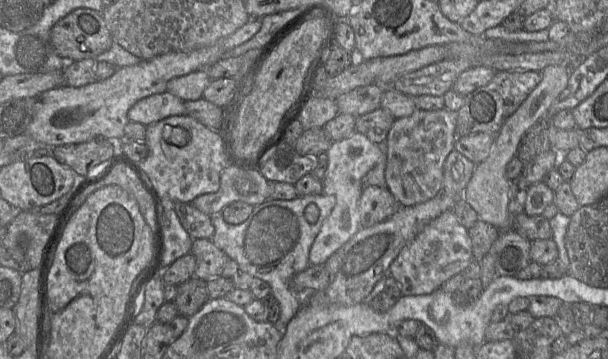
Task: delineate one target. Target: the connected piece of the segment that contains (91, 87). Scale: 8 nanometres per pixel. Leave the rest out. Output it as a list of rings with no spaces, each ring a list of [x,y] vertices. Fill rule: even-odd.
[[[250,18],[232,34],[219,39],[211,46],[189,52],[169,52],[136,65],[120,67],[109,78],[94,81],[81,87],[62,84],[36,98],[34,116],[24,134],[50,148],[60,145],[77,144],[95,137],[120,141],[125,138],[124,128],[129,122],[128,111],[139,100],[166,92],[167,83],[173,78],[197,70],[206,70],[222,59],[233,48],[250,40],[261,28],[261,18]]]

